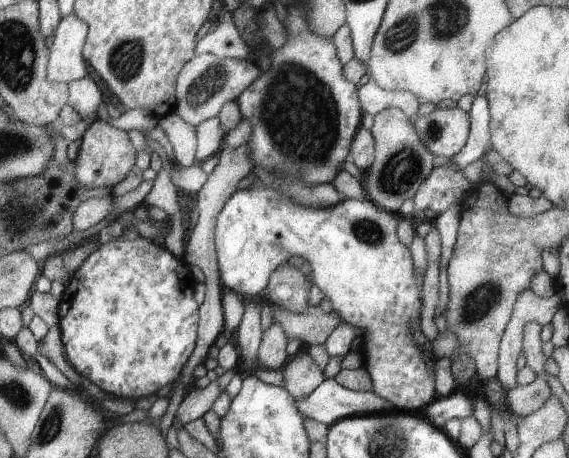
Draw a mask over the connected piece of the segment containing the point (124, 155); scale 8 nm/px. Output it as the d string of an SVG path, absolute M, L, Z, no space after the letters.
M98 119L86 128L80 140L80 146L73 159L76 166L74 176L84 188L114 188L133 170L134 160L137 160L136 148L130 142L126 131L116 130L114 126Z

